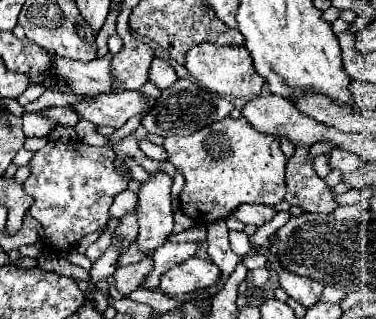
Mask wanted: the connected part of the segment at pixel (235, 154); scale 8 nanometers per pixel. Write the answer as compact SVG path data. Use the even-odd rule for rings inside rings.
M245 118L215 122L191 136L169 136L163 140L167 162L185 178L179 194L181 210L195 222L209 224L225 220L239 204L257 202L275 206L285 196L285 156L277 138L255 132ZM217 138L217 144L209 144Z

